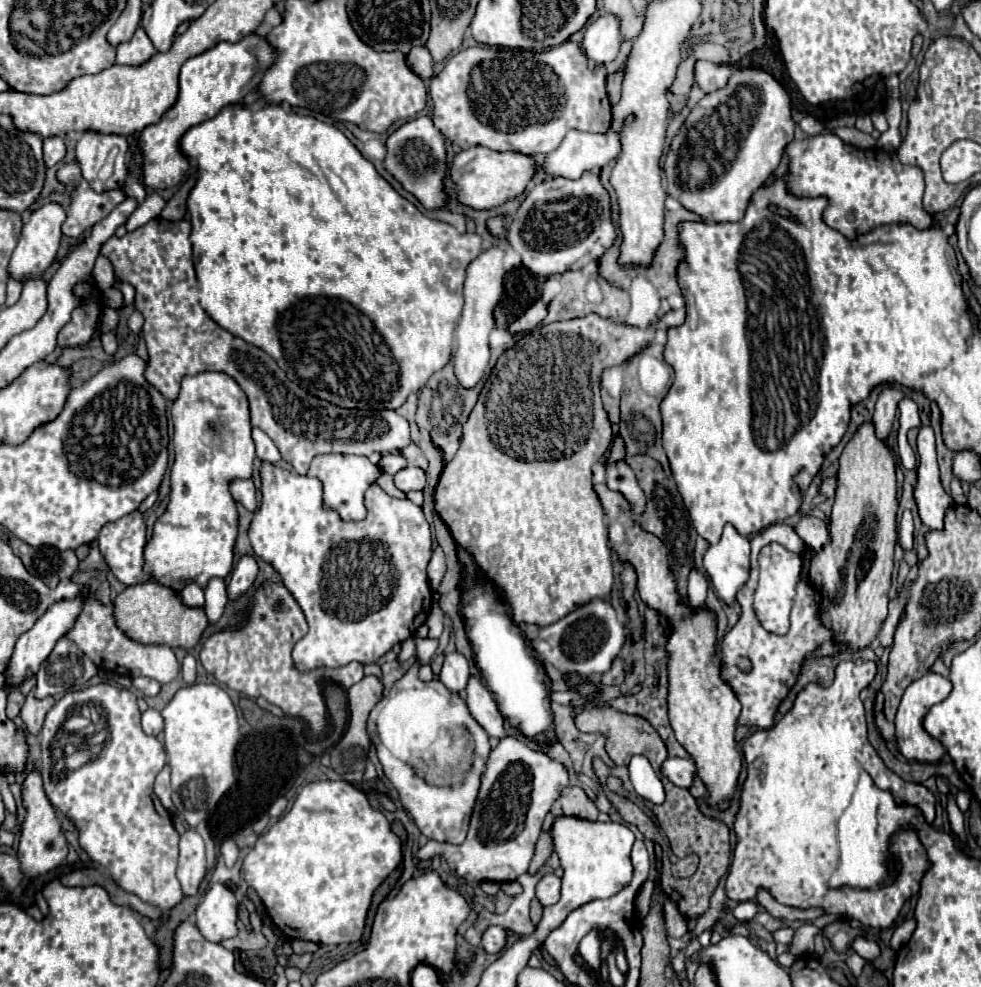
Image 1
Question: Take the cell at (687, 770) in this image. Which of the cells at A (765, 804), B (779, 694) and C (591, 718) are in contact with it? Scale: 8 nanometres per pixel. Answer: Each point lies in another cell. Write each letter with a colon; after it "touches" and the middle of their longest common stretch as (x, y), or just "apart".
A: apart
B: apart
C: touches (660, 764)

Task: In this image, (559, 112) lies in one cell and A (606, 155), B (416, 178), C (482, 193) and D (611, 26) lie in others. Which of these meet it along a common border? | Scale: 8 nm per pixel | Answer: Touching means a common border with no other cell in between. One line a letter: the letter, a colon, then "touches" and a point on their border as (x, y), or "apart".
A: touches (579, 130)
B: touches (436, 127)
C: touches (496, 150)
D: touches (584, 53)

